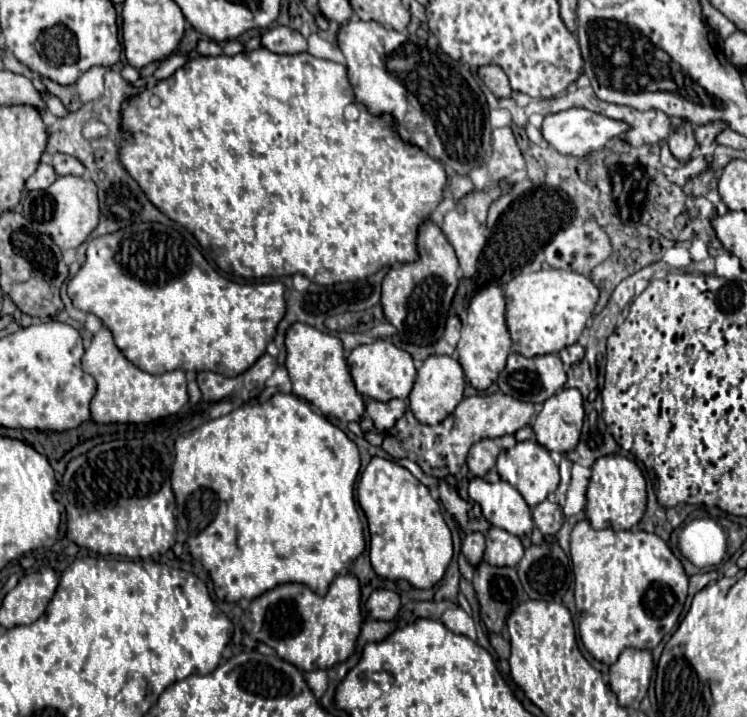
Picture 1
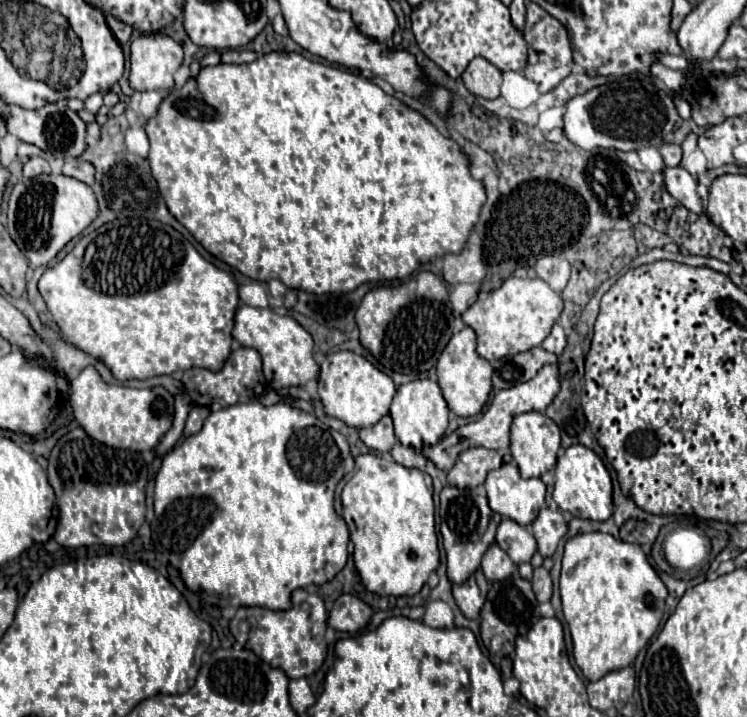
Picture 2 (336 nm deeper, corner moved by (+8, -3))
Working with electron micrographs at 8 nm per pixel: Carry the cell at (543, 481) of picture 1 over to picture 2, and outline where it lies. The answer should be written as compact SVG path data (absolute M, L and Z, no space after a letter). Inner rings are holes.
M504 463L500 469L490 471L484 481L484 487L488 491L490 509L508 519L514 519L520 525L530 525L536 519L540 507L544 505L544 497L546 497L546 485L542 483L542 479L538 477L522 479L516 463Z

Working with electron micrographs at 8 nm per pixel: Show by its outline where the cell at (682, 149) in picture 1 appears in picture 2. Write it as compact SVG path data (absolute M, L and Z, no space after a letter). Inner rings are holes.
M666 167L664 169L664 183L668 193L678 199L690 211L702 215L704 207L700 197L696 195L696 179L684 167Z

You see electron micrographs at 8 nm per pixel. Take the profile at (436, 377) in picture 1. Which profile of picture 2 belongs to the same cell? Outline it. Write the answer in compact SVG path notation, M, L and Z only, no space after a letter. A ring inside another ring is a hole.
M416 379L406 385L400 385L392 407L390 407L390 417L394 419L394 431L396 437L404 447L422 447L422 445L434 445L446 431L448 427L448 403L438 387L436 381L430 379Z

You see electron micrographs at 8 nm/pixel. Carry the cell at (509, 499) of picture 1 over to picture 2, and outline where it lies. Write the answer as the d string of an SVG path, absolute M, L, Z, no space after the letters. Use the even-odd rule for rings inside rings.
M502 519L496 531L496 543L504 547L504 551L510 555L510 559L518 565L524 561L530 561L536 551L536 539L526 531L526 527L518 525L512 519Z

